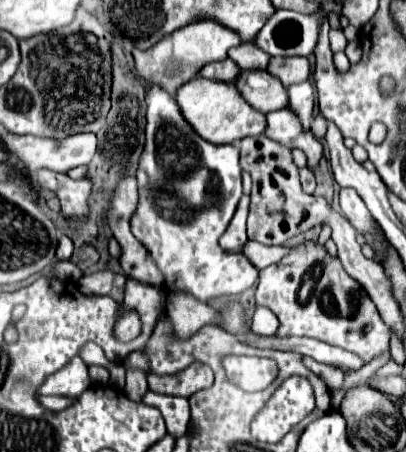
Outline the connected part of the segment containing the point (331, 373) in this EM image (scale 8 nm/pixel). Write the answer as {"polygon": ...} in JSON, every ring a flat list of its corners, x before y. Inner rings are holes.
{"polygon":[[304,356,302,362,314,372,318,374,318,378,322,378,326,382,326,386,334,392,342,386,342,380,344,380,344,372,340,368,334,368,334,366,326,366,326,364,320,364,320,362,314,362,312,358]]}

